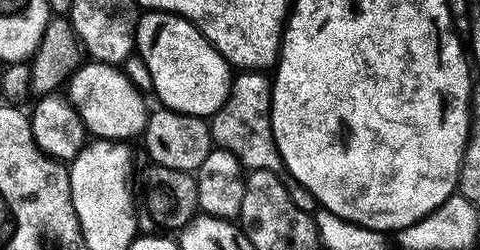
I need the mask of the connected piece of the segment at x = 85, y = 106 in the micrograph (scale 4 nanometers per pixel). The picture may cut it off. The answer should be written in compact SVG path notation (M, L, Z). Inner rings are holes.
M94 60L81 64L66 82L66 96L78 111L85 130L96 139L127 142L132 139L128 137L139 138L148 122L150 105L144 102L145 94L130 83L123 68L115 65Z

